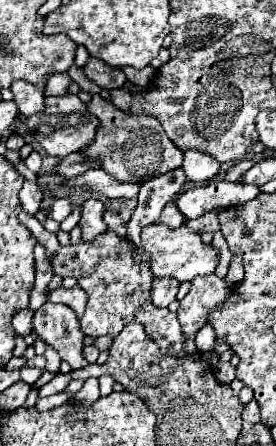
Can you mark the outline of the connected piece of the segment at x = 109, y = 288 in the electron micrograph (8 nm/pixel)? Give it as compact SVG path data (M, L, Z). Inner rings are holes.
M20 207L18 215L20 223L36 237L36 241L46 249L48 261L52 265L54 275L65 277L76 277L78 285L86 291L88 296L88 305L86 313L94 315L84 315L80 319L82 331L90 337L116 337L124 325L128 323L140 323L144 325L146 335L160 347L160 351L172 355L172 357L192 357L196 363L218 363L218 355L214 351L208 353L194 353L188 355L184 351L184 333L182 327L176 319L176 313L170 313L168 309L158 309L150 301L150 289L152 289L152 273L148 269L148 259L144 259L140 265L132 259L132 247L128 245L125 238L121 238L115 233L107 232L99 235L90 243L81 241L77 245L62 246L58 243L56 235L46 231L42 223L28 215L24 207Z

